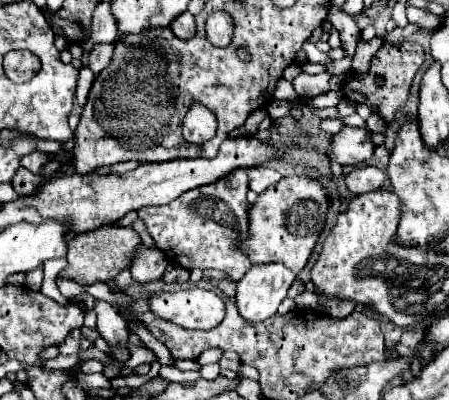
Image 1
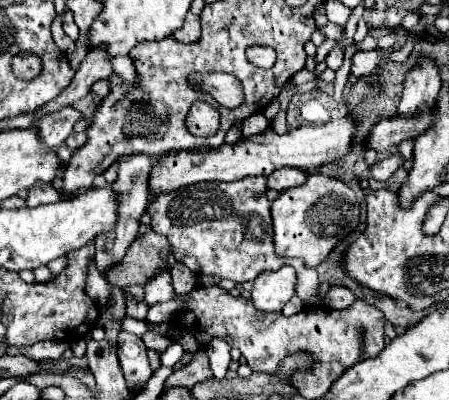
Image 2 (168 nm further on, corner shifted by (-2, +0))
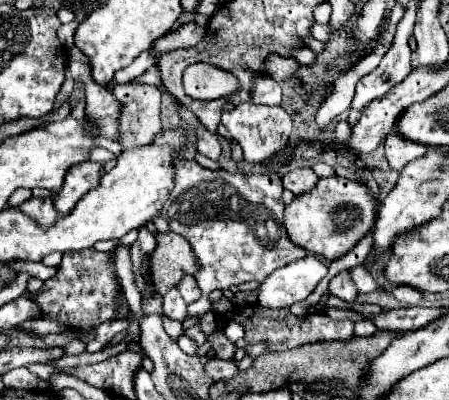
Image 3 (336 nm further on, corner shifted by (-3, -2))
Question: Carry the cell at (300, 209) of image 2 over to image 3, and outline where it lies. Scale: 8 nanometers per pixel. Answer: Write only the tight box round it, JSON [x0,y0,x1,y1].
[283,177,375,261]

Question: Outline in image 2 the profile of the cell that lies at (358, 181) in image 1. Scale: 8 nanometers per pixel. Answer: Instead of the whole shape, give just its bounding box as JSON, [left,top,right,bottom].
[370,153,404,181]

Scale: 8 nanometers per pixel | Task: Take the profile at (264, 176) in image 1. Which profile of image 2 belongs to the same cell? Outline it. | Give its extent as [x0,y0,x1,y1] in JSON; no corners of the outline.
[268,169,308,191]

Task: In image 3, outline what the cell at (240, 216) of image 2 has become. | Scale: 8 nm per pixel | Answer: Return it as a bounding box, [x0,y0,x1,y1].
[161,157,307,318]

